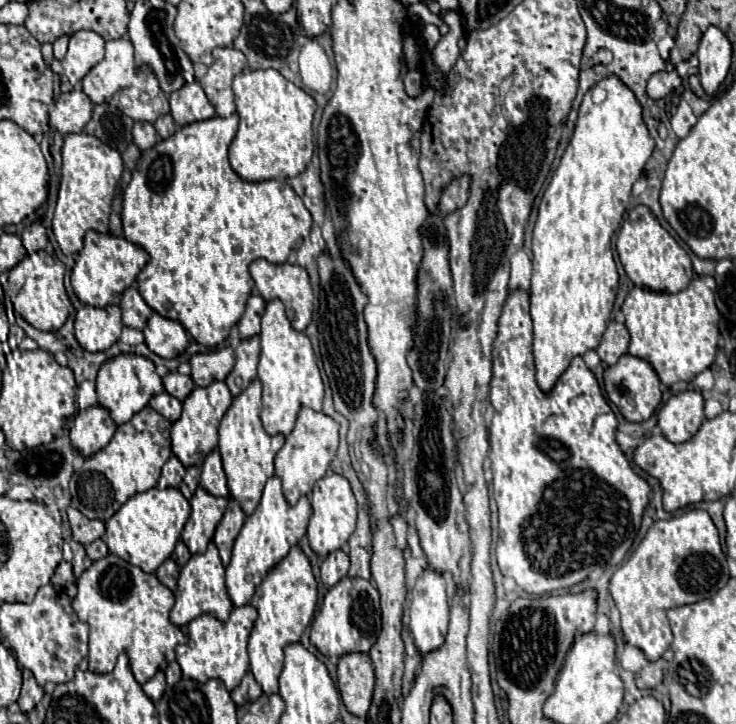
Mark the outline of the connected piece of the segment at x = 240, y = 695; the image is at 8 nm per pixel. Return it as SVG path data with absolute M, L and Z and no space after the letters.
M246 672L246 676L242 678L242 684L232 692L232 700L234 704L240 708L246 702L254 702L262 696L262 688L258 686L258 682L254 680L254 676L250 672Z

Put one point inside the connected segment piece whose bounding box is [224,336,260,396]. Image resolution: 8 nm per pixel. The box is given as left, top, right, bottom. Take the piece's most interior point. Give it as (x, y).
(248, 351)

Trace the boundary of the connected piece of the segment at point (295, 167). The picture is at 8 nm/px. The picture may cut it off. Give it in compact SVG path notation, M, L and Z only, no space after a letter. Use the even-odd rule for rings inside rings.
M244 70L240 72L234 82L234 100L236 112L240 116L238 134L230 146L230 164L232 170L246 182L262 182L262 180L286 180L298 176L306 170L314 154L314 134L312 134L312 120L316 112L316 102L310 94L302 88L294 86L286 80L278 70Z

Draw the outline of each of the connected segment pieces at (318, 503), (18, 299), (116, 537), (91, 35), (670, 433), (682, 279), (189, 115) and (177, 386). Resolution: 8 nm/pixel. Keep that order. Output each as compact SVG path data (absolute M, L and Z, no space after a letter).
M332 470L326 472L324 478L320 478L314 484L314 492L310 496L310 504L312 504L312 518L308 524L308 540L310 540L310 548L320 556L326 558L328 554L336 552L342 548L342 544L346 544L346 540L350 538L350 534L356 528L356 498L352 494L352 488L348 484L348 480Z
M46 252L28 254L24 260L20 260L10 272L8 272L8 284L14 292L12 302L14 310L34 328L44 332L56 332L64 326L68 314L70 314L70 300L64 288L64 264Z
M150 488L148 492L130 498L108 522L102 540L108 550L118 558L142 568L144 572L156 572L156 568L172 556L176 542L180 540L182 528L190 516L190 504L176 488L160 490Z
M78 30L70 36L68 52L62 60L64 74L76 86L92 66L104 58L104 38L92 30Z
M698 390L680 392L658 410L658 428L676 444L692 438L704 420L704 398Z
M636 206L628 212L616 238L618 258L628 278L642 288L654 292L682 292L694 274L688 254L676 244L676 240L660 226L656 216L646 206Z
M192 82L170 94L170 114L176 124L186 126L192 122L208 120L216 112L214 106L208 102L202 86L198 82Z
M170 372L168 376L162 378L162 382L164 382L164 390L166 390L170 396L178 398L180 402L184 402L184 400L188 398L188 394L190 394L190 392L194 390L194 386L196 386L190 376L182 376L182 374L178 374L178 372Z

